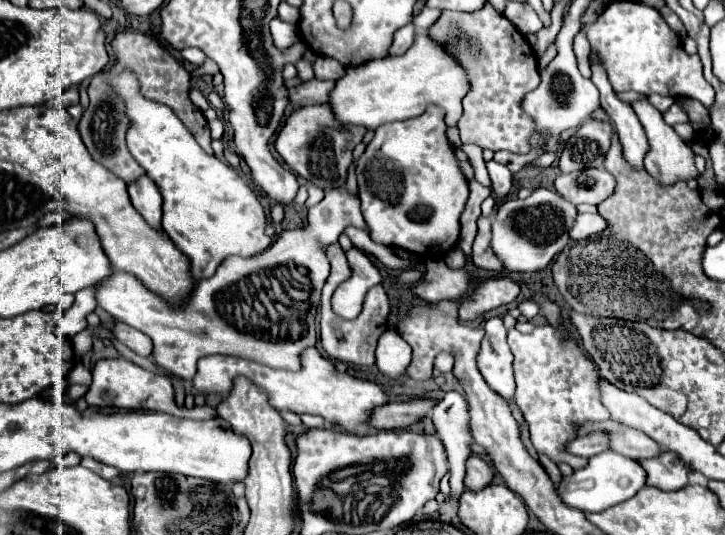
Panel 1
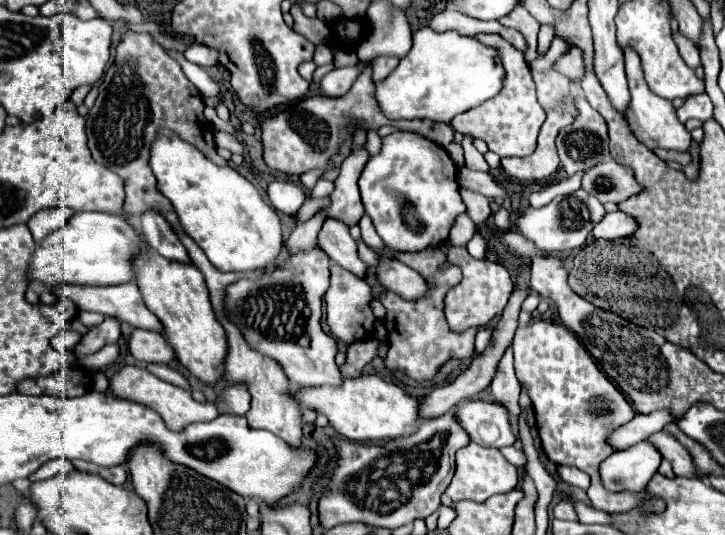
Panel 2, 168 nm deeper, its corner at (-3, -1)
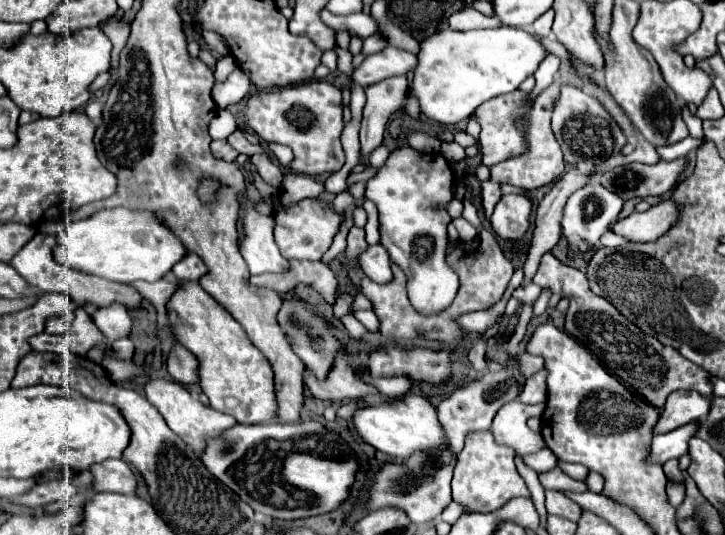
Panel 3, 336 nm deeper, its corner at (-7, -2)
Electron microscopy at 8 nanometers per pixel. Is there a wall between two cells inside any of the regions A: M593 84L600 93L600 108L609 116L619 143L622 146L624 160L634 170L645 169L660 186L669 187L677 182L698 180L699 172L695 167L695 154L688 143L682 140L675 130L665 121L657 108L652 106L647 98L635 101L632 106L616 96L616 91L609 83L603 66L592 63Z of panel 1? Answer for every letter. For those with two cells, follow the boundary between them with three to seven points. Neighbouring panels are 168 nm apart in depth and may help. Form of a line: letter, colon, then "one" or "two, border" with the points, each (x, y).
A: two, border (631, 107), (649, 144), (643, 160), (644, 168)

